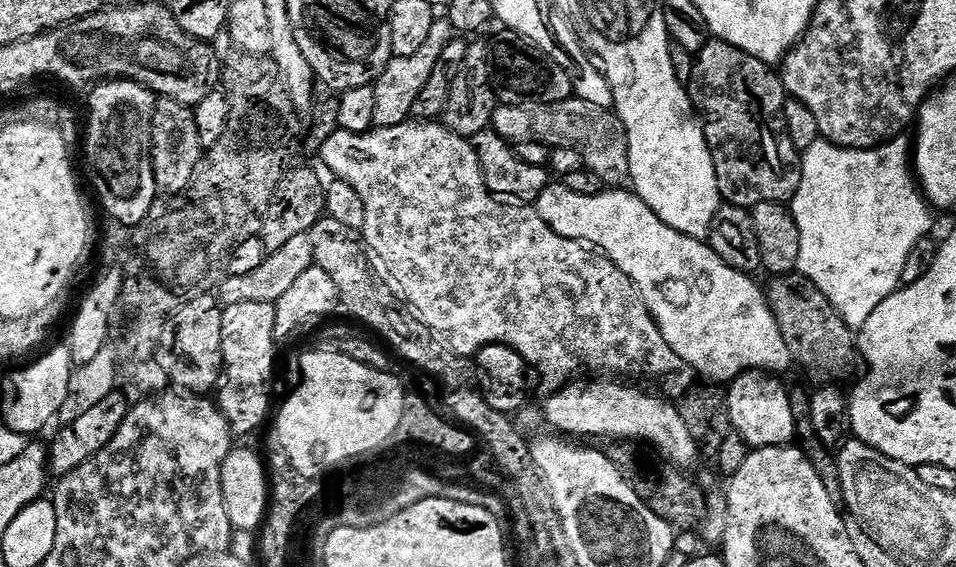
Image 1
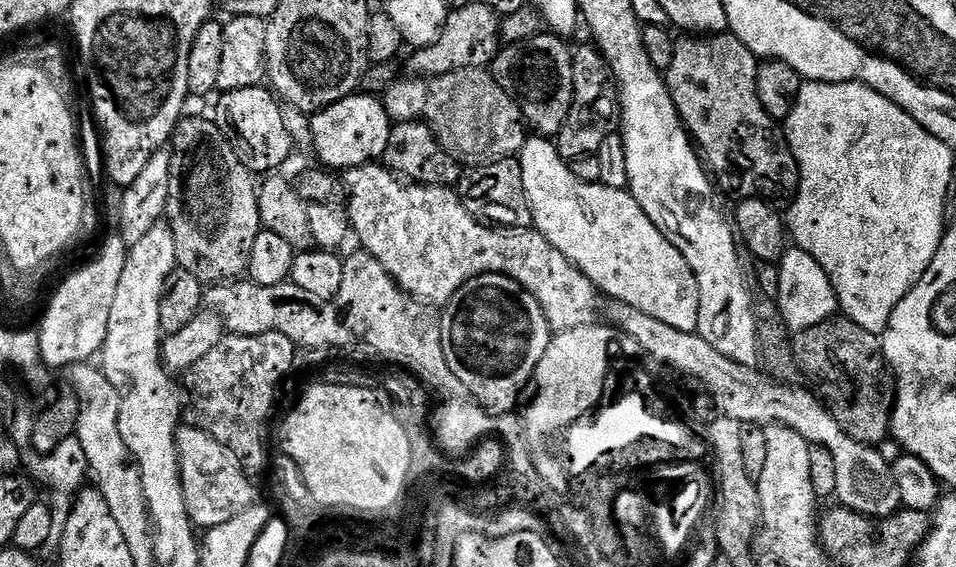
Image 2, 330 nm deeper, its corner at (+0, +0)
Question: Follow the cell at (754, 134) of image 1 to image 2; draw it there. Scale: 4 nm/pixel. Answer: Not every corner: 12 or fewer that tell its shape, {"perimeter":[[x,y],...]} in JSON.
{"perimeter":[[731,34],[666,73],[719,187],[791,201],[800,167]]}

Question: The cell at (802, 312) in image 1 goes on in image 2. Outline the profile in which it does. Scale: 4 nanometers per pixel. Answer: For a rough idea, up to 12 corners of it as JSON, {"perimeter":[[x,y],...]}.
{"perimeter":[[833,318],[791,337],[801,373],[860,444],[892,431],[881,337]]}

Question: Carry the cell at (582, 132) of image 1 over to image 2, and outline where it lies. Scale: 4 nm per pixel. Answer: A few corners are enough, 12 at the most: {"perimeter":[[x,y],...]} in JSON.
{"perimeter":[[491,71],[404,78],[393,122],[431,124],[461,165],[516,158],[526,121]]}

